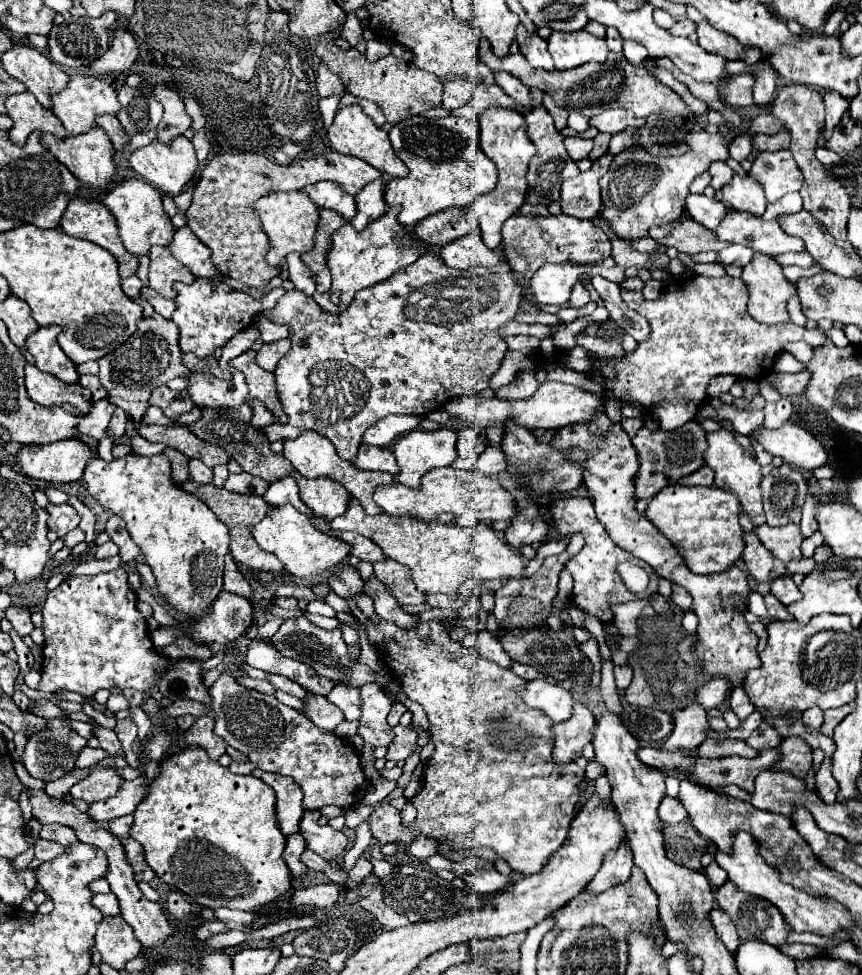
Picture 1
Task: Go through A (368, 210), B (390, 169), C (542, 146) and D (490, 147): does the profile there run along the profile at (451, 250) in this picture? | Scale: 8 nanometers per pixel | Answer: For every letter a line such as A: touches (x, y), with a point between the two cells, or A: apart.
A: apart
B: apart
C: apart
D: touches (484, 241)

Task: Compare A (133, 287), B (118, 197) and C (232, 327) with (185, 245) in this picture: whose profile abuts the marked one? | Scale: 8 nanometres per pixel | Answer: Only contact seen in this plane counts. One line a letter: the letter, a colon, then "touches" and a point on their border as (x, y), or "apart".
A: apart
B: touches (172, 237)
C: touches (208, 278)

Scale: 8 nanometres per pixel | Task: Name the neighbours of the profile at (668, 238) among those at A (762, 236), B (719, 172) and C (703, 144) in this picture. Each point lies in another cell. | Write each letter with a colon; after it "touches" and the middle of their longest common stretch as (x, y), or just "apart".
A: touches (719, 238)
B: apart
C: touches (665, 224)

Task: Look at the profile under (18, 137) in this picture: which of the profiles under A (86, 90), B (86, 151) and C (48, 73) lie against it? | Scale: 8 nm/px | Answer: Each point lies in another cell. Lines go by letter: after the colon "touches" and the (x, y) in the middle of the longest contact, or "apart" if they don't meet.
A: touches (60, 122)
B: touches (54, 135)
C: touches (37, 100)

